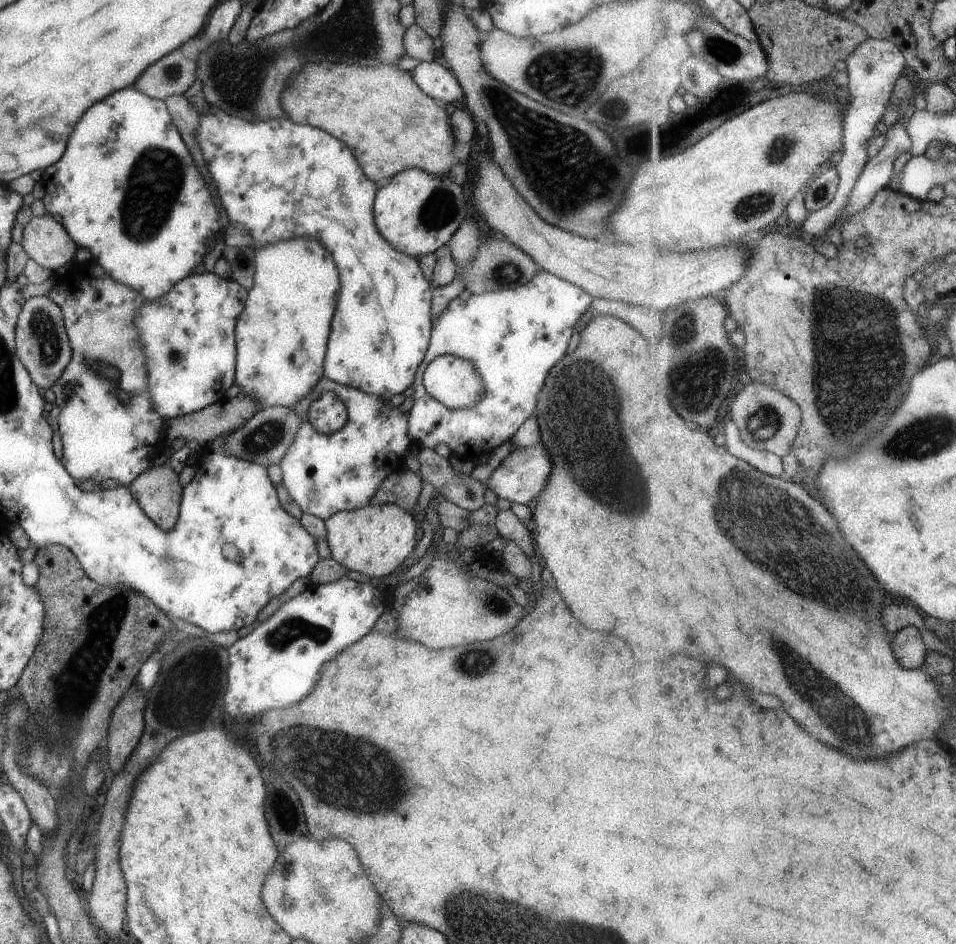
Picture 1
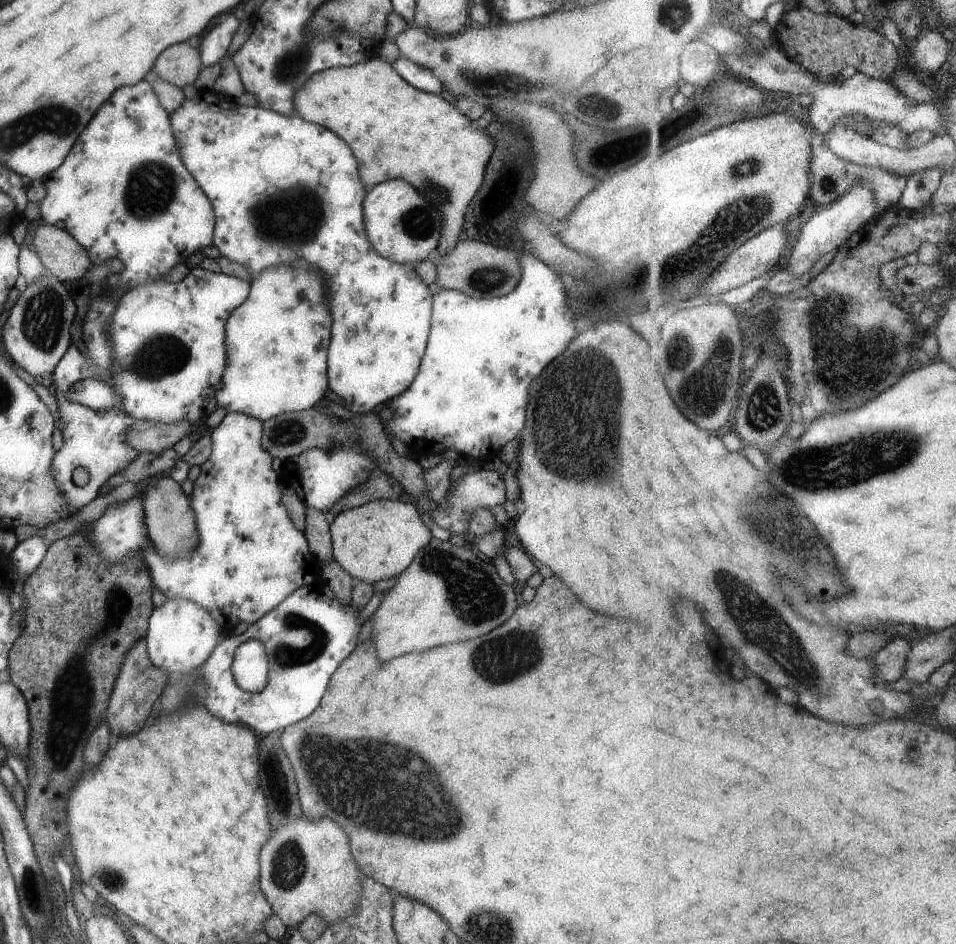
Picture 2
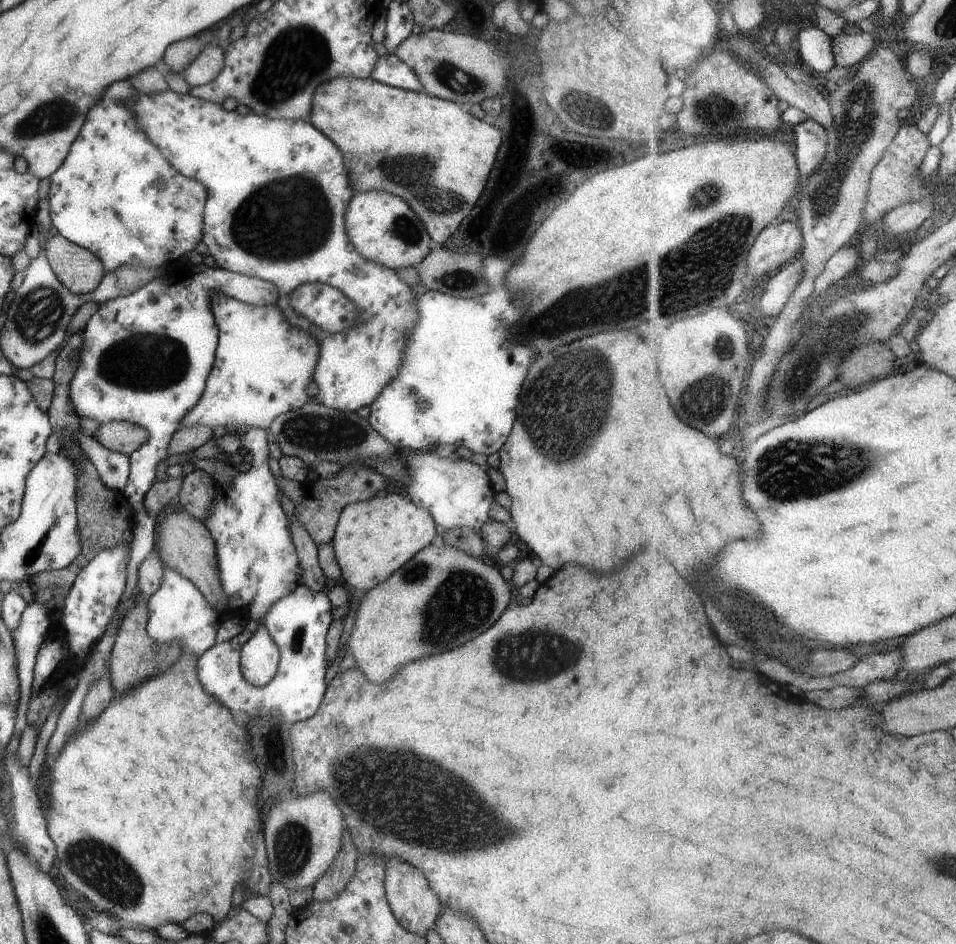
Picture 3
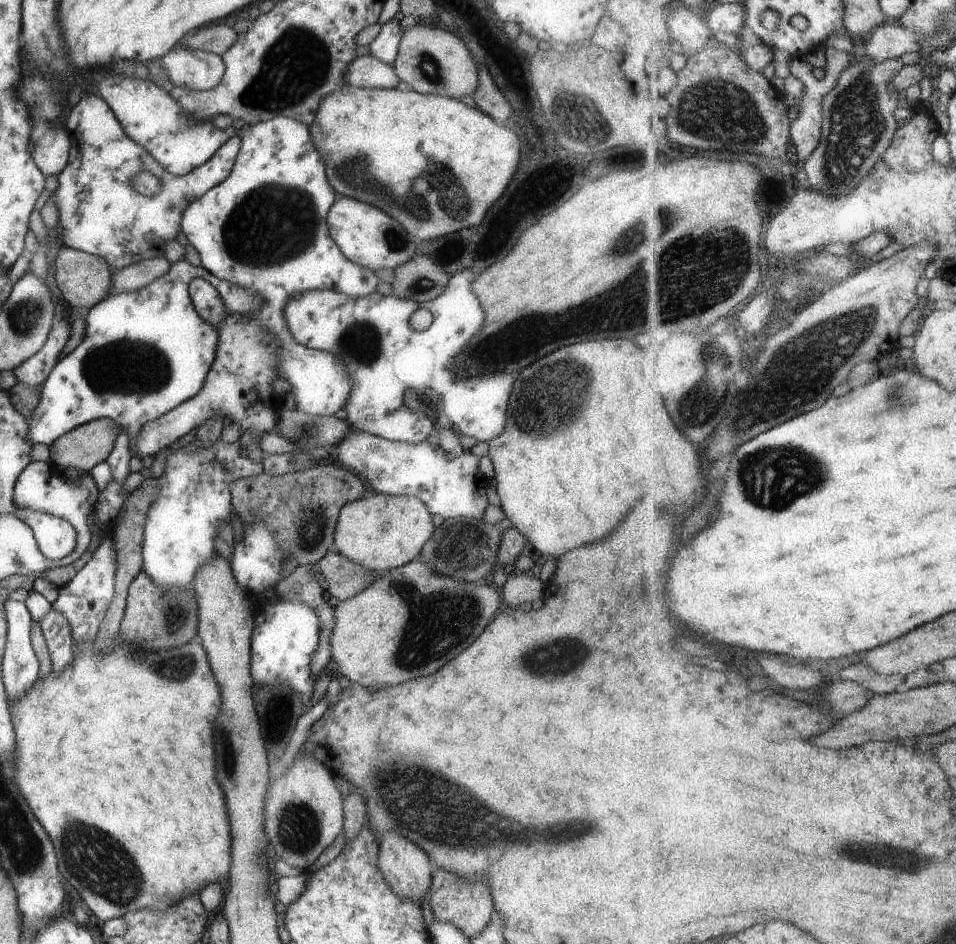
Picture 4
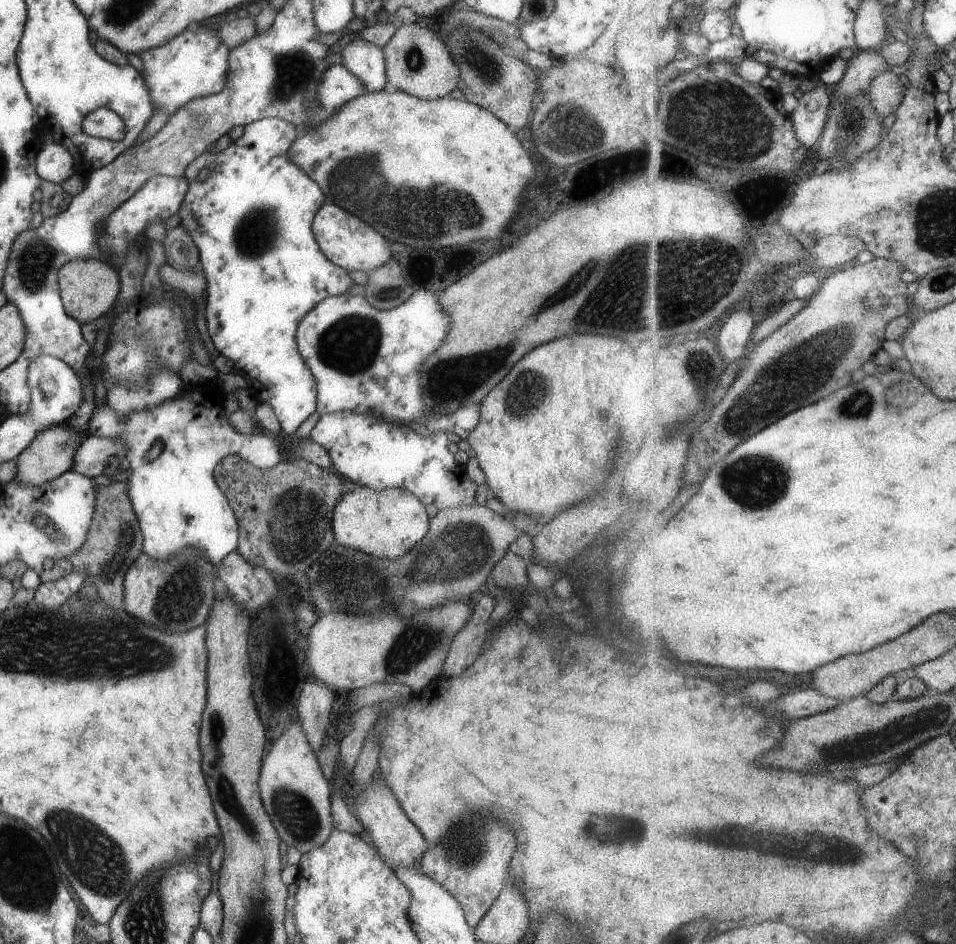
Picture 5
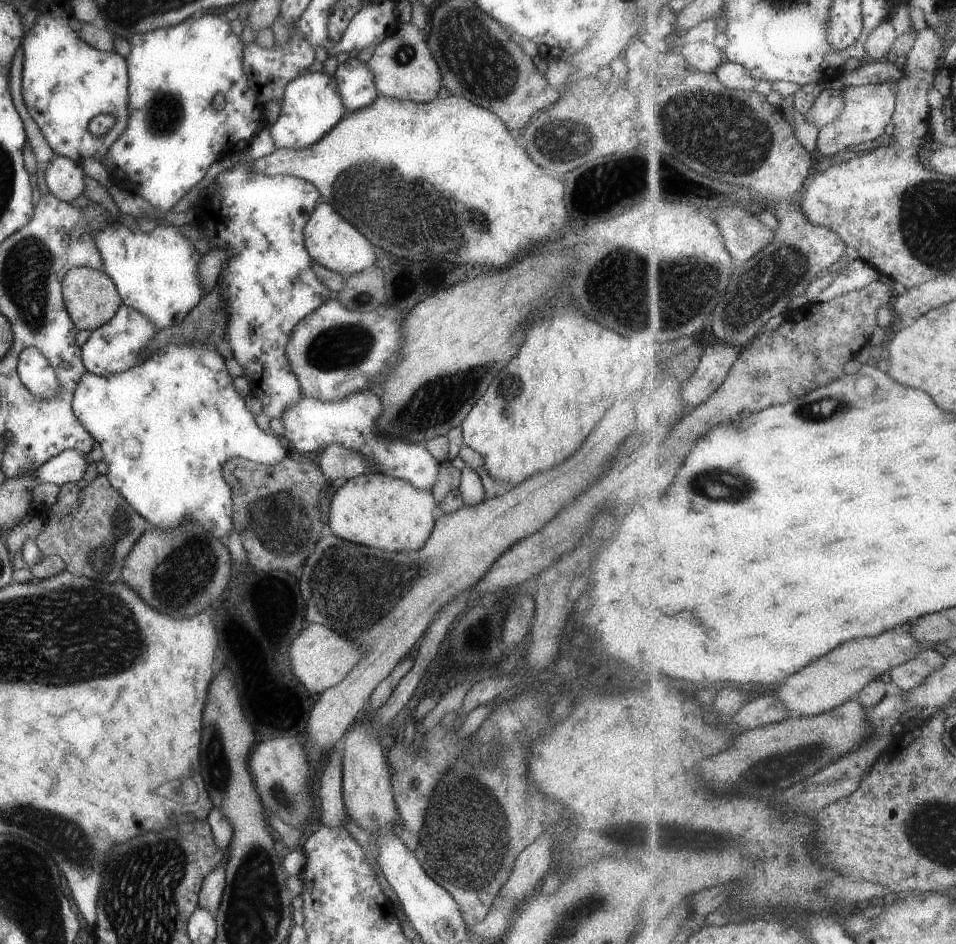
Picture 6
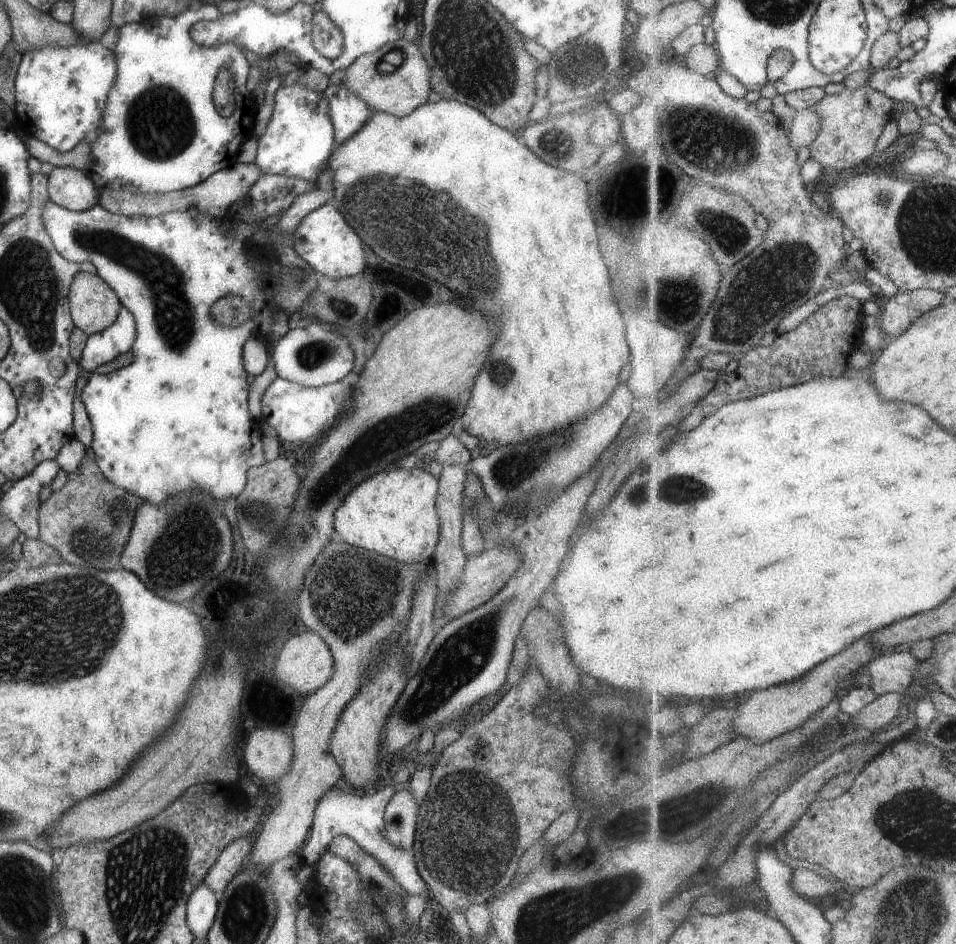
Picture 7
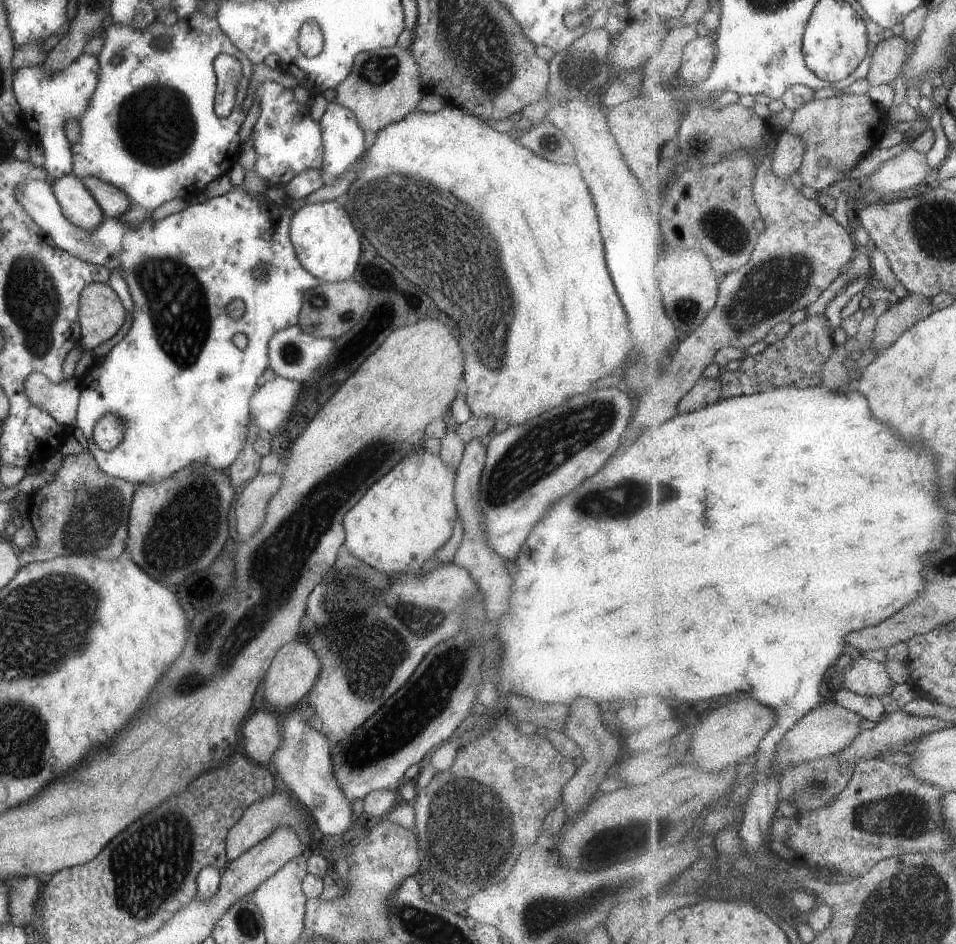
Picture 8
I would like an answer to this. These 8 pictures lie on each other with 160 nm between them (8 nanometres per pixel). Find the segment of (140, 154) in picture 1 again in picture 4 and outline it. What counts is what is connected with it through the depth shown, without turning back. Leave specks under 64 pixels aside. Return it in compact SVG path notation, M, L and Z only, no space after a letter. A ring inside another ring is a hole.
M85 93L70 106L64 126L71 136L71 147L67 164L56 174L57 187L51 193L58 212L54 230L58 231L61 245L101 257L112 270L119 270L145 259L163 257L165 243L175 240L182 231L180 220L184 208L194 198L227 178L239 148L239 139L233 135L201 166L184 175L172 175L140 144L128 138L111 107L93 93ZM139 171L150 172L160 180L160 191L155 197L145 198L132 189L131 180Z

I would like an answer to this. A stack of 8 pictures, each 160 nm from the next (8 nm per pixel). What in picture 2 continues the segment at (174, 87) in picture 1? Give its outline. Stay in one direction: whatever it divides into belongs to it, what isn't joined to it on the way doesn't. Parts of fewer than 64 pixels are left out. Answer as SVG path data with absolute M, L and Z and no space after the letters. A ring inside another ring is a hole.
M181 42L165 48L157 56L148 78L161 79L181 89L192 84L201 67L198 48Z

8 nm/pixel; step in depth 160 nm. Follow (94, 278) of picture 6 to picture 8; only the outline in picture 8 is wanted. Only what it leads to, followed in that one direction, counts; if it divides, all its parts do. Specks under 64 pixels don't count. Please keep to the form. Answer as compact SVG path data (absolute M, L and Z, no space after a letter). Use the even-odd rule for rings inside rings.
M107 283L86 284L78 300L80 343L90 351L121 328L126 310Z

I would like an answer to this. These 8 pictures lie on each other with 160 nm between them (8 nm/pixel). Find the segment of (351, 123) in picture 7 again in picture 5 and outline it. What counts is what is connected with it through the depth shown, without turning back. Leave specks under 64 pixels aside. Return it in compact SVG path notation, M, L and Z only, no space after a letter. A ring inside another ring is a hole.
M363 39L353 40L340 50L342 63L358 78L367 91L386 88L385 63L382 48Z

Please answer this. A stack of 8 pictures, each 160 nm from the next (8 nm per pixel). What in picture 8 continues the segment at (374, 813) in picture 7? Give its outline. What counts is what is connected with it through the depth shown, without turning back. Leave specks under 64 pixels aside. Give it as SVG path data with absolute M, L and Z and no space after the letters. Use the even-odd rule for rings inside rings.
M293 712L285 722L283 722L283 734L281 744L272 754L275 762L273 768L277 768L275 776L281 778L285 786L295 793L297 800L304 805L304 808L311 812L315 824L324 836L335 836L349 830L357 823L364 828L371 823L371 820L364 816L357 819L351 815L351 804L341 792L332 773L330 752L327 748L325 736L315 730L313 726L307 724L307 720L299 714Z

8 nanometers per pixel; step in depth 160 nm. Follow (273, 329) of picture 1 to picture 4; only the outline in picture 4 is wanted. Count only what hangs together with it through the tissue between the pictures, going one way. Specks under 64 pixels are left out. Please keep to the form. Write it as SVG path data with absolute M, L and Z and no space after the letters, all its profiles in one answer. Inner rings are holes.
M193 277L188 284L188 293L197 314L217 329L214 359L195 396L163 413L163 416L147 421L140 428L140 432L128 440L130 453L138 458L157 453L191 430L197 430L213 416L222 419L230 416L240 435L249 430L262 435L273 428L280 415L279 408L283 404L284 396L278 398L271 389L271 382L278 378L276 340L271 335L266 335L255 319L244 319L239 313L226 313L222 298L208 281Z

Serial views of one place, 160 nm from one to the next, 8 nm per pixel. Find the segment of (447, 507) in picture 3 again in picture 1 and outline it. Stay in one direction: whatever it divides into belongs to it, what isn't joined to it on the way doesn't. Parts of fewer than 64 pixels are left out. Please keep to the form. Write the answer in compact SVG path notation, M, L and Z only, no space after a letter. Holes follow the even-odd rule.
M535 443L522 449L513 449L488 476L485 489L488 486L497 498L508 500L512 504L531 505L538 494L544 489L552 464L541 443Z

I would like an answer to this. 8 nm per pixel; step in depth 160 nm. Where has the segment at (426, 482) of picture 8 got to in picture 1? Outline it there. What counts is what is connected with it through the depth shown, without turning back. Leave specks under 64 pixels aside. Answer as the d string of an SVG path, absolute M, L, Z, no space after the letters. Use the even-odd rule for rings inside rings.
M385 503L382 505L365 505L358 509L350 511L335 512L325 520L326 537L330 558L343 568L355 570L359 574L365 574L367 577L381 578L401 566L406 560L407 554L411 552L417 542L415 541L415 522L410 511L404 511L396 504Z

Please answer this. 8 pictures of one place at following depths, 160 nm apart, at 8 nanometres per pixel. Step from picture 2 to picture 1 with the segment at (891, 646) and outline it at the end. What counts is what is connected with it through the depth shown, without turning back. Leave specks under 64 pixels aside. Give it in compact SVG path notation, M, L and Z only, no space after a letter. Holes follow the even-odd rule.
M917 626L902 628L894 636L894 653L906 669L923 669L926 667L927 646Z

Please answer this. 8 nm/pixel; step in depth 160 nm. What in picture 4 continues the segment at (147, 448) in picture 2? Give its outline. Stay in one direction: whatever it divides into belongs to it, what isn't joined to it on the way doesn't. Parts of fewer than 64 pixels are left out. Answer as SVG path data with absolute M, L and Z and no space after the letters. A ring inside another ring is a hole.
M101 417L95 419L77 428L72 428L69 432L57 437L49 445L49 460L56 470L59 468L74 468L80 471L88 473L88 470L95 466L98 462L104 462L111 452L118 433L118 426L114 423L114 420Z

